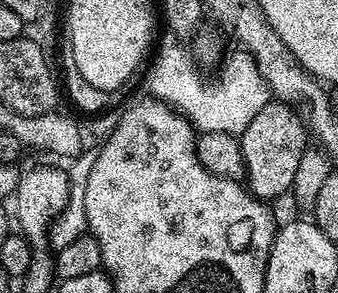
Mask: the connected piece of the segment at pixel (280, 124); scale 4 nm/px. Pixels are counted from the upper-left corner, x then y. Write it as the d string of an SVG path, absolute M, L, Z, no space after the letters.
M270 100L266 106L259 108L259 116L255 116L255 120L251 120L251 124L247 124L247 128L239 135L245 161L244 181L254 198L270 200L269 198L277 198L280 194L293 190L295 172L299 172L299 160L303 160L303 152L307 148L307 130L303 125L302 115L298 111L296 114L293 110L296 109L288 102Z

